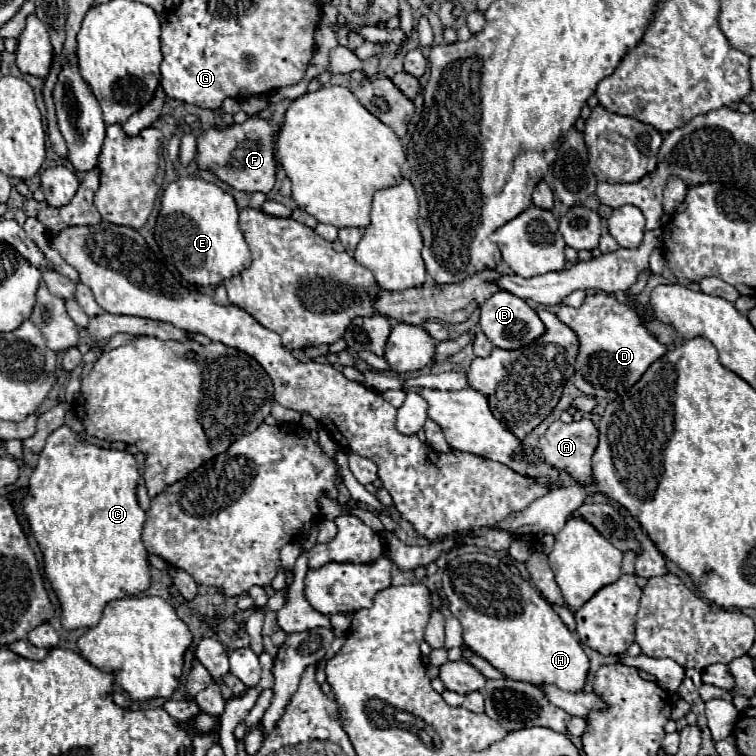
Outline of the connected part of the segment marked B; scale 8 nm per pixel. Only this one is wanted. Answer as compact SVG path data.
M497 291L481 305L479 325L481 325L483 333L487 335L487 339L493 343L493 347L507 349L507 351L521 349L545 333L545 325L537 317L535 309L531 309L523 299L519 299L517 295L513 295L509 291Z

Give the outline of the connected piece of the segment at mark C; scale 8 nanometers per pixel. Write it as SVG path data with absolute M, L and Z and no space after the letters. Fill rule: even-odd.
M67 425L55 429L39 453L39 463L29 483L29 497L23 499L23 511L43 553L45 575L61 603L61 625L69 631L97 625L109 601L137 595L151 585L147 551L141 541L145 511L137 503L137 479L137 461L131 453L91 445Z

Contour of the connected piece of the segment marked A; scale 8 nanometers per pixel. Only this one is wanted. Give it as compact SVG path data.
M581 419L581 421L573 421L573 423L555 421L547 429L547 433L539 439L539 449L543 453L543 459L551 467L565 471L573 481L577 481L581 485L593 485L595 479L593 479L593 471L591 471L591 457L597 449L597 437L599 437L599 431L591 419Z

